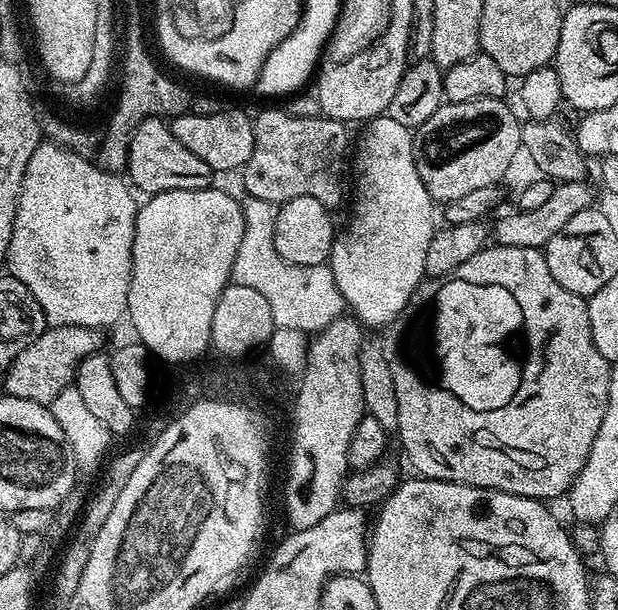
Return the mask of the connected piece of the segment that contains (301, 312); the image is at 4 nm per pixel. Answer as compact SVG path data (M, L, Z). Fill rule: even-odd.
M245 197L242 202L244 210L245 231L242 233L241 247L238 248L237 256L234 258L231 281L235 285L253 288L267 301L269 301L271 315L277 328L284 327L298 329L307 334L316 334L324 330L336 318L343 315L345 311L344 298L334 282L331 266L295 266L282 256L274 248L274 224L276 223L277 207L266 200Z

